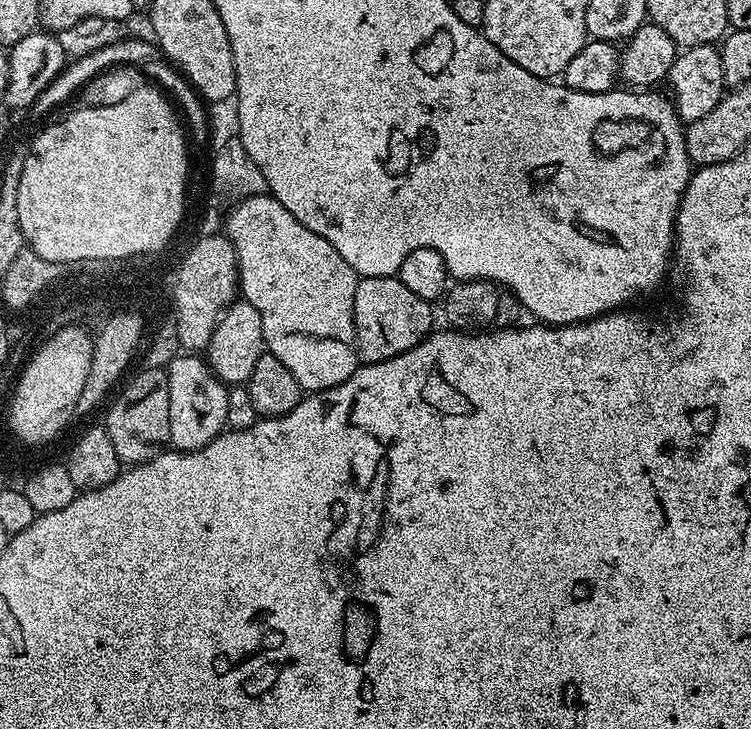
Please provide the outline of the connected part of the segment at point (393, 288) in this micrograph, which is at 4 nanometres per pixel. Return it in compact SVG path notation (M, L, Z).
M365 276L357 279L354 290L354 334L356 359L360 364L386 362L398 354L406 354L433 331L433 305L418 298L396 276Z

